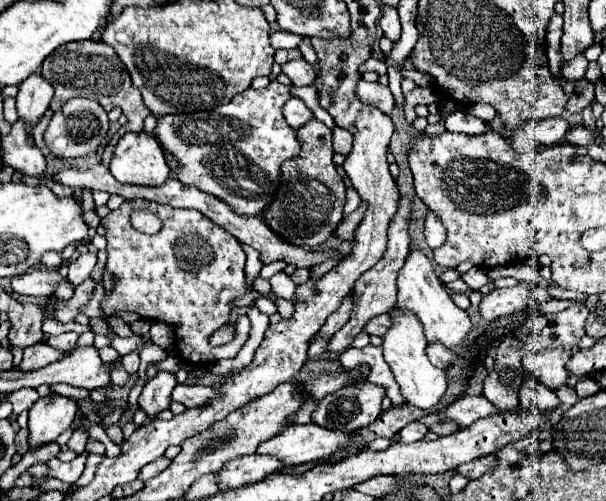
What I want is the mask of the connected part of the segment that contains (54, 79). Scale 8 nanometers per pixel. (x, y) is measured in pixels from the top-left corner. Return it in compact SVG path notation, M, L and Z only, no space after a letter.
M74 41L72 45L62 45L60 49L56 49L56 53L52 53L52 57L48 57L48 61L42 63L42 77L54 87L54 99L58 101L58 109L72 97L86 97L86 99L94 99L100 105L104 105L106 111L114 109L114 107L122 107L124 115L128 117L128 122L124 128L120 128L111 138L110 142L104 148L102 161L109 165L113 151L118 139L126 132L140 132L144 119L150 115L148 107L142 103L140 91L134 89L130 75L126 71L126 67L122 65L122 61L118 59L116 51L102 43L102 41Z

